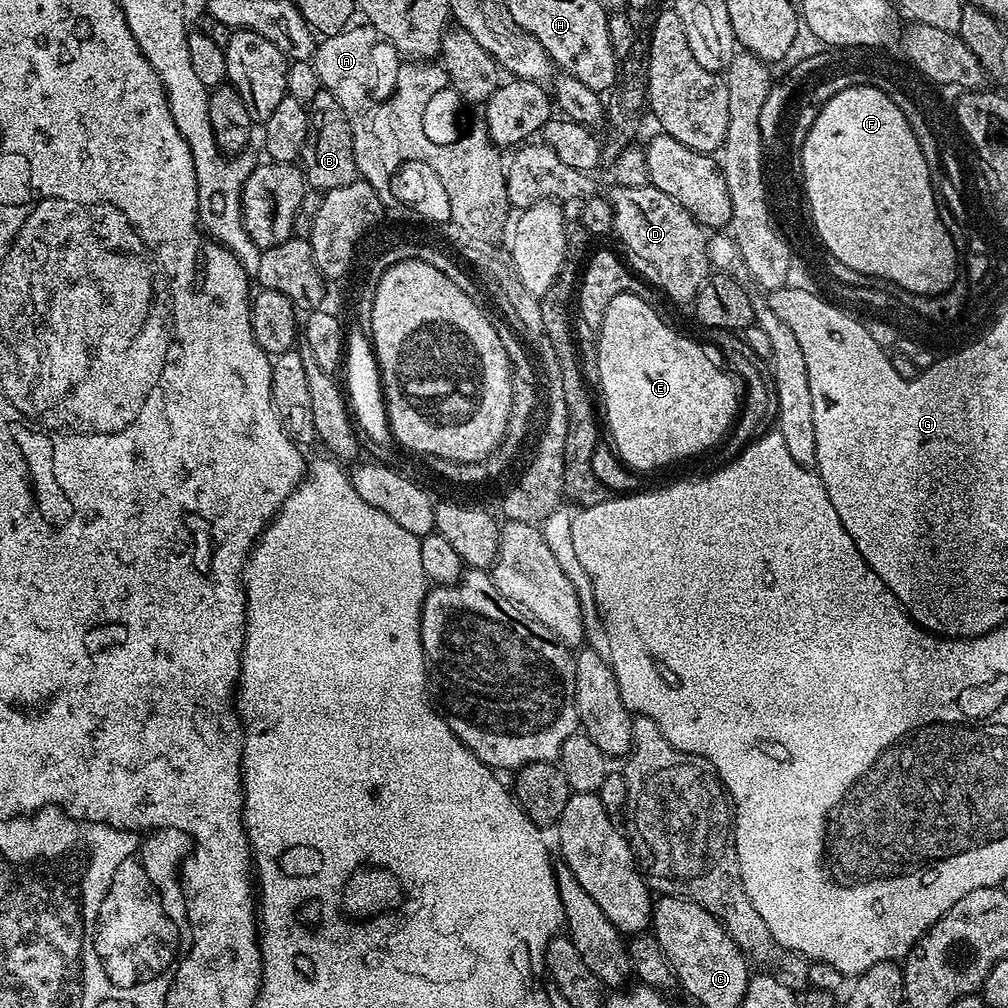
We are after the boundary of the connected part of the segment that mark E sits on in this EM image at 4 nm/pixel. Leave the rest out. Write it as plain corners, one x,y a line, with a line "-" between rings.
618,293
606,306
597,335
598,391
604,395
602,412
608,415
608,428
612,431
610,440
620,459
641,473
651,468
664,468
675,460
696,456
716,443
719,445
729,435
738,416
738,388
733,377
719,363
716,365
694,341
675,332
652,308
651,303
634,293

